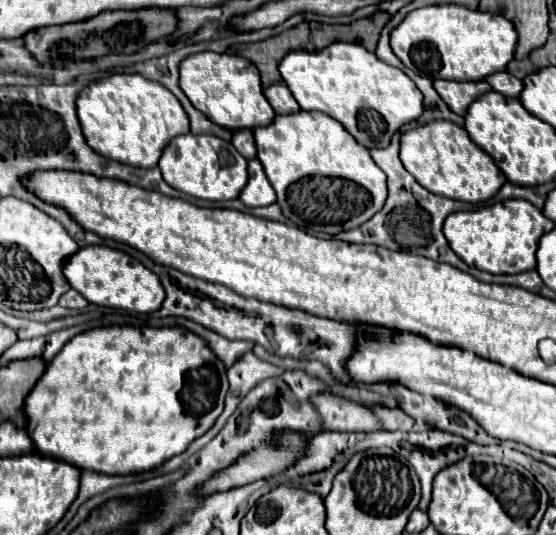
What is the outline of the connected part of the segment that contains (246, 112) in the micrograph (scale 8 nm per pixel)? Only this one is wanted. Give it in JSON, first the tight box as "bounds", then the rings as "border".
{"bounds":[180,51,276,129],"border":[[[202,51],[186,57],[180,63],[180,87],[190,103],[202,111],[210,121],[226,129],[254,129],[270,125],[276,113],[262,93],[260,73],[254,63],[238,55],[220,55],[214,51]]]}

